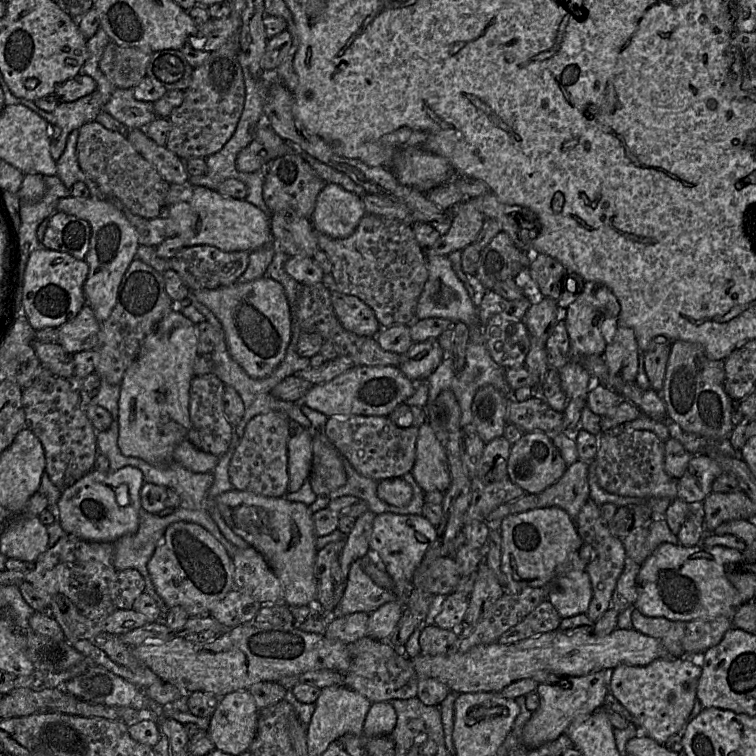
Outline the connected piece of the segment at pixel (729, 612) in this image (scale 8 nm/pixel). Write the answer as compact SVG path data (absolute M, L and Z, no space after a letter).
M662 543L641 564L634 606L645 616L673 621L713 620L721 616L732 620L742 604L737 590L726 576L726 567L744 558L741 551L723 546Z

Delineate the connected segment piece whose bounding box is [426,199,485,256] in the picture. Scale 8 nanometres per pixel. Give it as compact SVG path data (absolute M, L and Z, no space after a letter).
M463 200L452 211L449 229L427 250L429 254L448 256L472 244L480 232L485 216L469 200Z

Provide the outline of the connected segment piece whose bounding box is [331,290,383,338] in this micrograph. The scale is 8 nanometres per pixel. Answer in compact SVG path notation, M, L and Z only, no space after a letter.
M331 290L331 301L339 322L346 330L376 338L383 329L374 311L358 297Z

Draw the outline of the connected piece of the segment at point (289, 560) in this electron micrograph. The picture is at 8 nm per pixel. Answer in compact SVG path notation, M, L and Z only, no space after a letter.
M237 489L218 495L216 502L230 529L264 557L280 581L286 605L290 608L312 606L317 600L314 564L318 551L315 547L317 537L314 530L313 513L309 507L301 502L288 501L285 497L266 497Z

